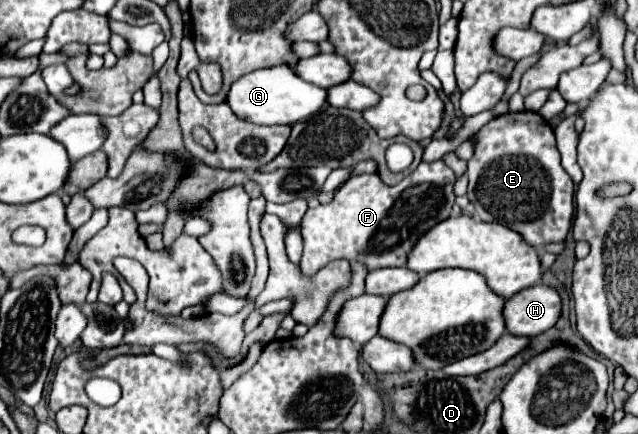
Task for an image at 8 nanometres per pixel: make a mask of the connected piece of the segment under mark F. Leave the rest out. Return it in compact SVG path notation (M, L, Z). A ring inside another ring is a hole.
M444 160L420 162L420 166L396 186L386 186L378 174L352 176L340 186L330 204L308 208L304 214L304 254L300 260L302 274L314 276L336 258L362 262L368 272L376 268L404 266L420 236L450 216L454 206L454 182L456 176Z

